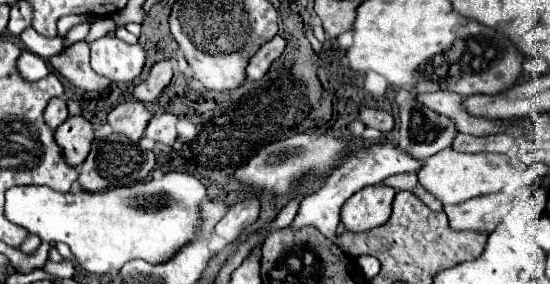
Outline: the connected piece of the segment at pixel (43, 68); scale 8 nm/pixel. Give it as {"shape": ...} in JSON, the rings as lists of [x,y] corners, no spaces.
{"shape":[[[24,51],[22,57],[18,59],[18,71],[28,81],[38,81],[38,79],[42,79],[42,77],[46,77],[50,73],[50,67],[42,57],[36,57],[34,53]]]}

